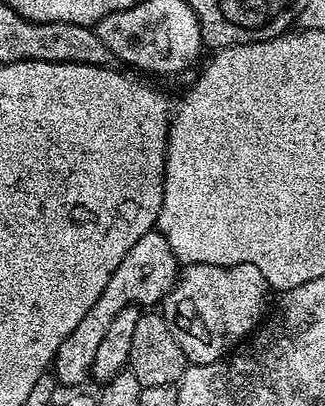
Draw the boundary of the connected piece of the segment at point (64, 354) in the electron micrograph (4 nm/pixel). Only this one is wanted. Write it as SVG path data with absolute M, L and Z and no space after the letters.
M156 230L143 234L143 238L139 238L139 242L131 246L127 258L123 258L123 262L115 266L115 274L111 274L107 286L103 286L103 294L99 294L95 306L91 306L91 310L83 314L83 322L79 322L75 330L71 330L67 338L63 338L63 346L59 346L51 365L51 371L57 377L58 385L65 387L66 384L67 387L73 388L76 384L83 383L85 379L88 381L93 371L95 354L99 350L99 345L103 343L115 314L119 314L119 310L131 304L160 305L165 295L176 286L178 275L179 261L171 246L167 244L167 238L163 238L163 234Z

